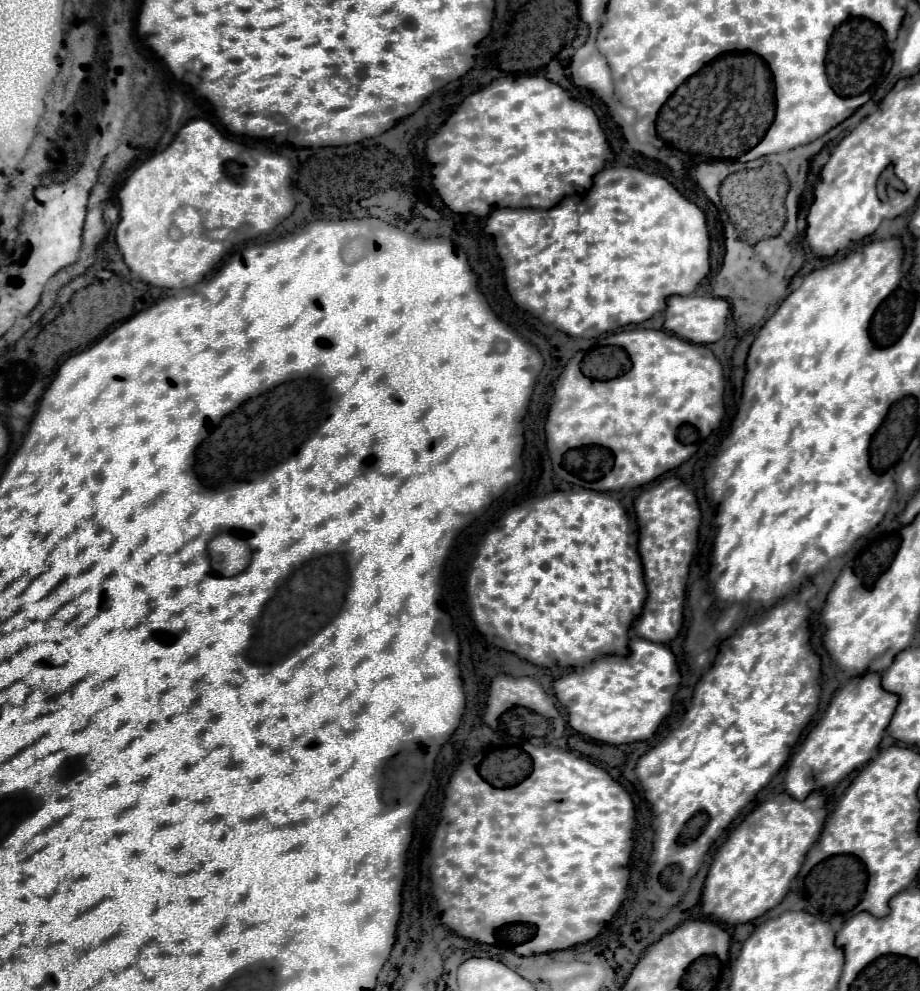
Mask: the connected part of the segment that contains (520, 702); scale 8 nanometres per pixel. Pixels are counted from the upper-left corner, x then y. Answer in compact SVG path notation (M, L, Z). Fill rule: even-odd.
M497 674L489 686L485 722L493 730L499 730L499 716L503 712L515 710L513 706L523 706L545 718L551 718L553 726L557 726L557 734L563 734L565 722L561 714L557 712L551 696L533 678L513 678L509 674Z

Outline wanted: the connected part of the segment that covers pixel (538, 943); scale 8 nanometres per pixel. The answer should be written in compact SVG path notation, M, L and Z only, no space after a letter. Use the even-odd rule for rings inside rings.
M525 744L525 752L533 760L533 772L521 784L517 784L515 788L507 788L507 790L495 790L495 788L491 788L489 784L485 784L479 778L477 768L484 758L483 755L479 756L478 754L475 757L466 758L462 761L451 776L447 788L445 788L445 792L447 792L445 802L443 802L445 806L441 810L441 820L430 847L432 860L430 872L431 882L433 882L433 886L431 886L433 888L433 896L439 900L441 922L447 928L451 928L453 932L457 932L459 936L463 936L467 940L495 944L495 946L513 950L513 952L517 952L521 956L531 956L531 954L541 954L541 952L551 952L551 950L561 950L561 948L571 948L575 944L589 942L591 938L595 938L603 930L603 926L607 922L611 922L611 918L619 910L619 906L623 902L623 896L625 896L625 890L627 890L627 880L629 880L629 868L627 868L627 864L629 864L629 856L631 856L631 848L633 848L635 810L633 810L631 796L625 792L625 788L619 782L615 782L601 766L597 766L597 764L585 760L585 758L579 758L577 754L573 754L569 750L561 750L561 748L553 748L553 746L531 746L531 744ZM459 776L463 776L463 780L467 784L461 784L459 782ZM469 794L489 796L491 800L479 800L479 798L469 800Z

